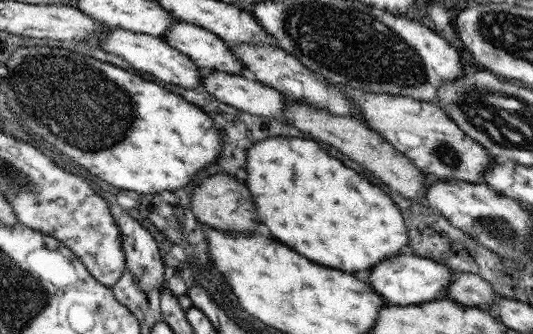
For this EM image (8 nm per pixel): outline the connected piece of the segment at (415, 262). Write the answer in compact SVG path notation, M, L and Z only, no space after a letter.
M396 255L380 261L380 265L372 267L368 271L368 283L380 297L384 297L388 303L394 305L414 305L414 303L424 303L438 298L448 297L448 284L452 282L455 272L448 266L436 263L424 257L416 255Z

